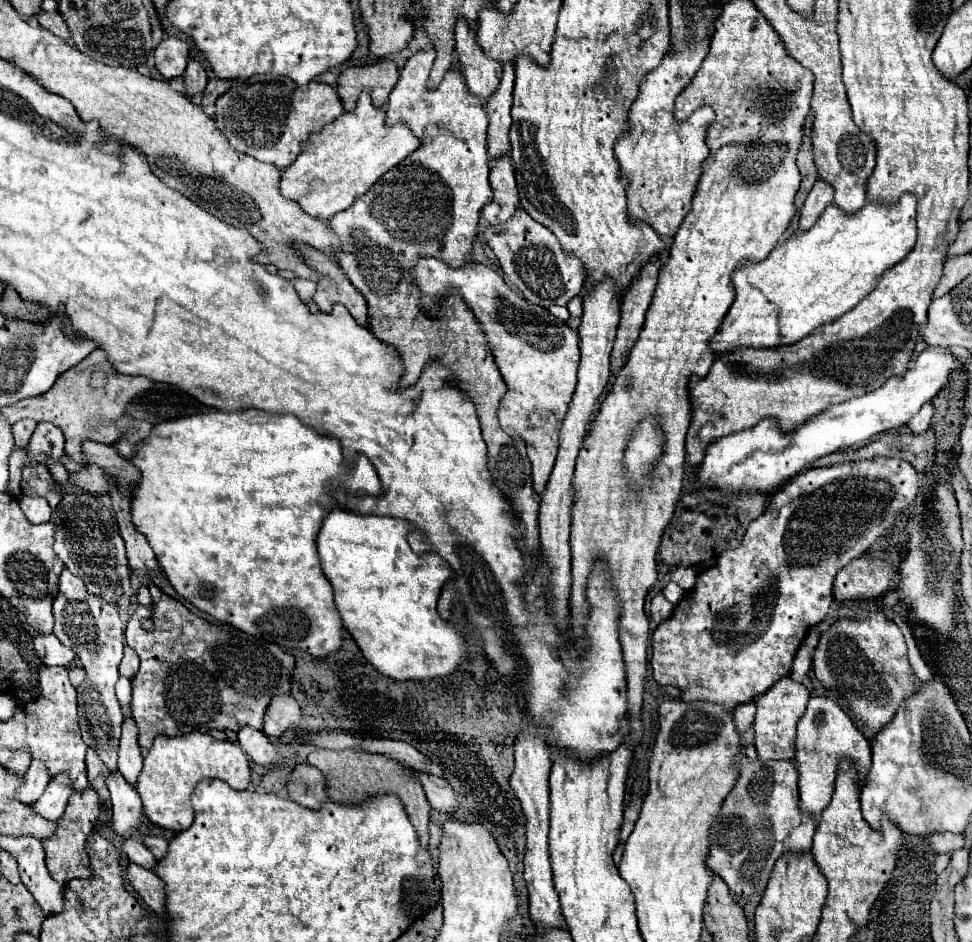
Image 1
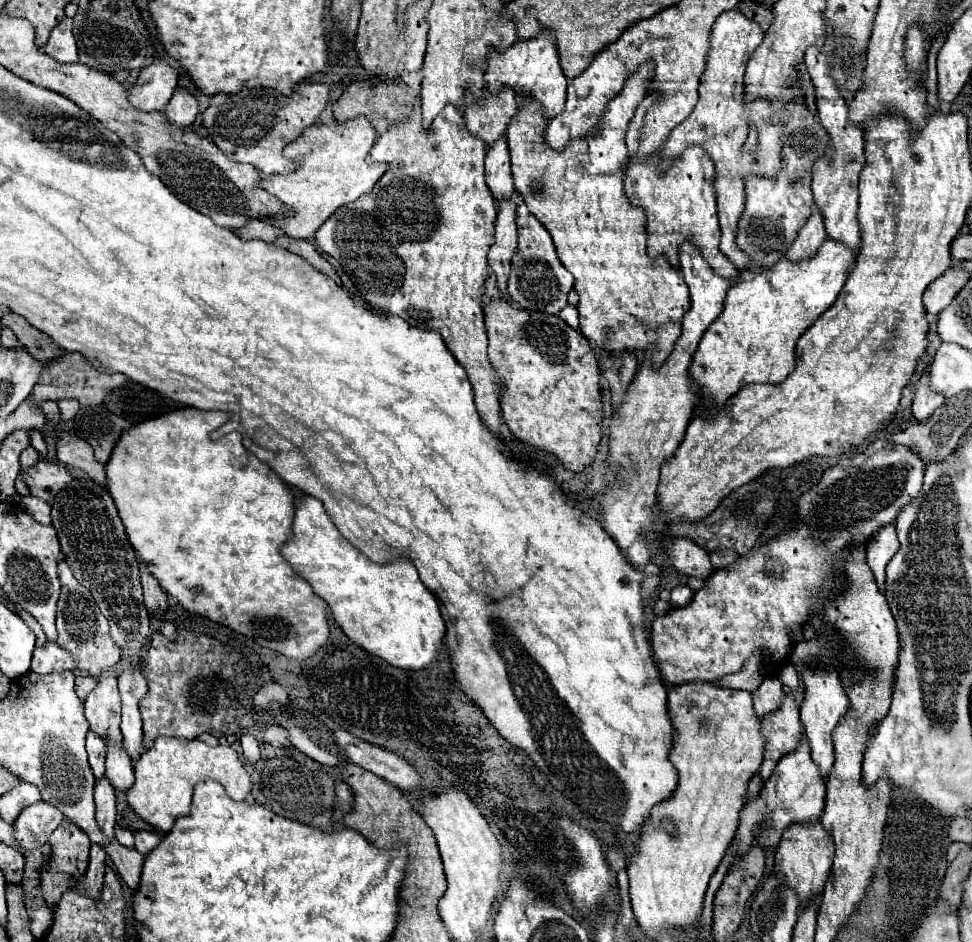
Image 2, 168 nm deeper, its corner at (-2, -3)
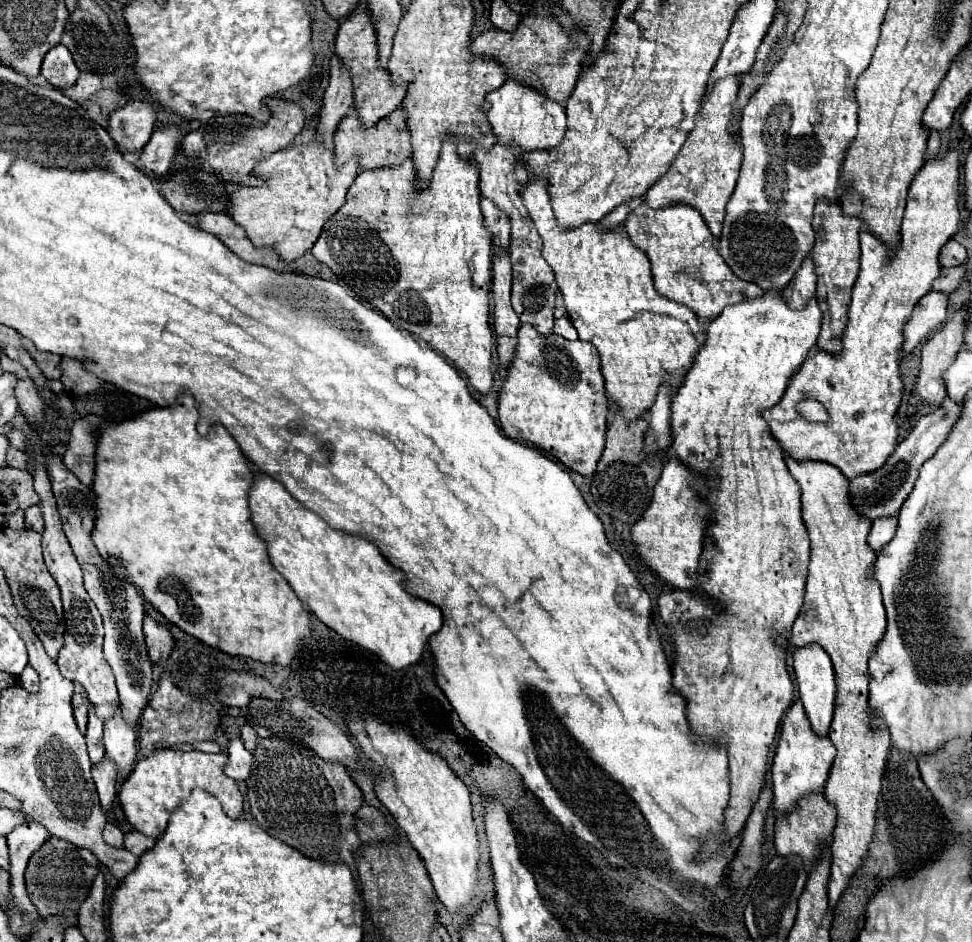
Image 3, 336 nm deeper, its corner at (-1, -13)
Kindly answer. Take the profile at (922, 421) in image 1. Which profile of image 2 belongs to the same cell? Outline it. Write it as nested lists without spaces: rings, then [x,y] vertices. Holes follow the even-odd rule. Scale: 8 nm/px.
[[[927,371],[921,375],[921,379],[913,385],[915,389],[915,399],[913,399],[913,417],[917,421],[925,421],[931,417],[931,413],[945,403],[945,397],[941,393],[935,393],[929,385],[929,377],[927,377]]]

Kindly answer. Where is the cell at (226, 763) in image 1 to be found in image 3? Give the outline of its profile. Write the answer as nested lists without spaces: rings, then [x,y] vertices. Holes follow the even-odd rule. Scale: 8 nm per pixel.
[[[156,749],[154,755],[144,757],[136,763],[134,771],[122,783],[122,789],[118,793],[118,799],[120,799],[120,805],[122,805],[122,811],[128,819],[128,823],[136,831],[140,831],[152,839],[158,839],[166,831],[172,811],[196,787],[212,793],[222,803],[226,815],[236,819],[242,813],[244,799],[242,799],[242,793],[240,793],[236,781],[224,773],[226,763],[228,763],[226,753],[212,755],[212,753],[202,753],[202,751]]]

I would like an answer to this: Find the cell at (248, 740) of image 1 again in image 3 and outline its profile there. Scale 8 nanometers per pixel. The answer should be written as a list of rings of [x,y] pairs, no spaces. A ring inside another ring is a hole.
[[[238,737],[232,739],[228,743],[228,767],[224,769],[226,775],[236,781],[244,781],[250,777],[252,765],[254,765],[254,757],[250,751],[246,751],[242,739]]]

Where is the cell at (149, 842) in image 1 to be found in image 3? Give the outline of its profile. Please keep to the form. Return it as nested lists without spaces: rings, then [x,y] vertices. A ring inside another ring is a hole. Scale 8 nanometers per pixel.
[[[134,831],[134,833],[128,833],[124,837],[124,847],[130,853],[134,853],[136,857],[140,857],[142,853],[146,853],[146,851],[150,851],[154,847],[154,839],[152,837],[146,837],[146,835],[138,833],[138,831]]]

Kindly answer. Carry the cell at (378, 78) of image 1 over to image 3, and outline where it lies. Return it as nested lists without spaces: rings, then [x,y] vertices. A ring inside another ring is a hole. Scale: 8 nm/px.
[[[356,107],[350,109],[346,117],[336,127],[334,133],[334,151],[336,151],[336,165],[342,165],[346,159],[360,157],[360,169],[374,169],[374,167],[388,167],[394,163],[400,163],[412,153],[412,143],[410,143],[410,131],[406,127],[406,111],[402,107],[394,109],[390,115],[380,119],[374,127],[364,127]]]

